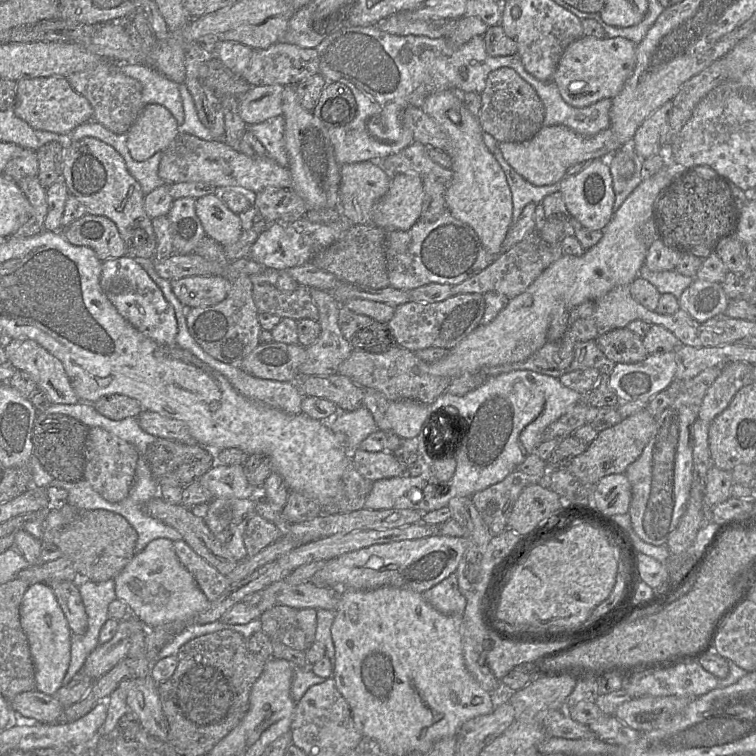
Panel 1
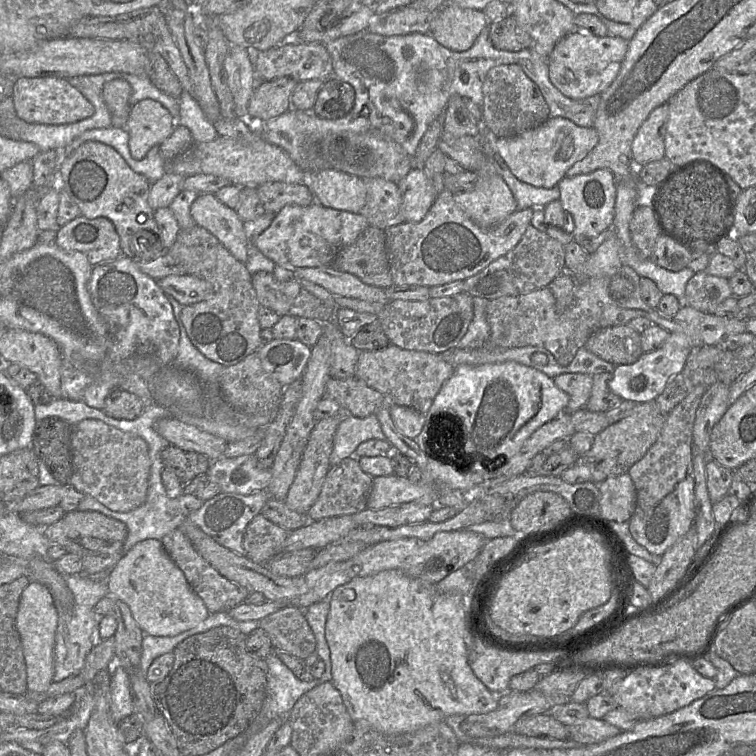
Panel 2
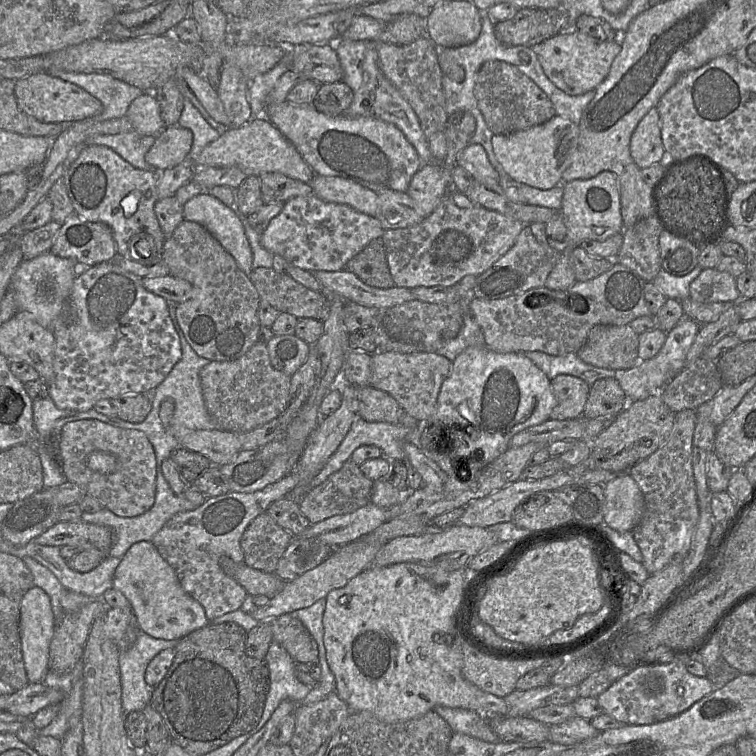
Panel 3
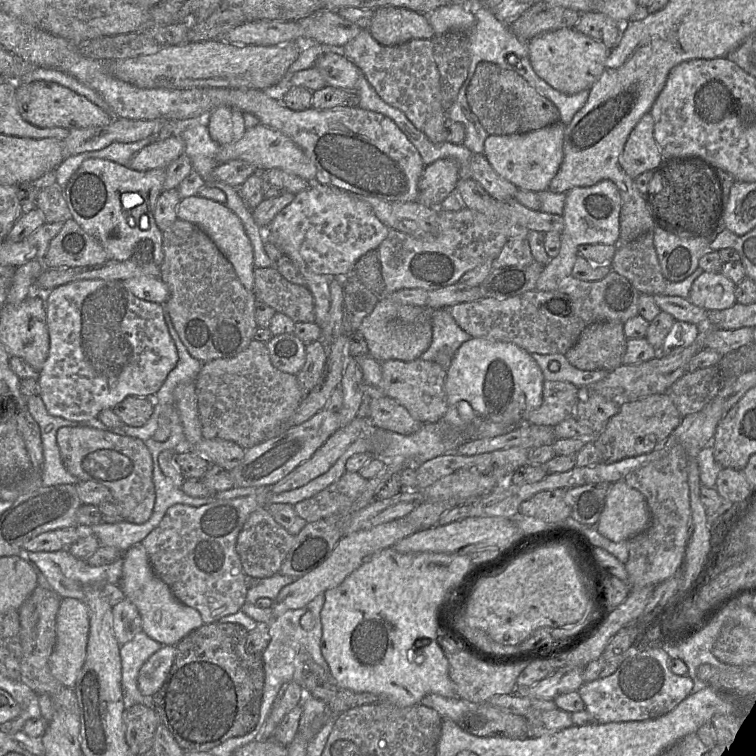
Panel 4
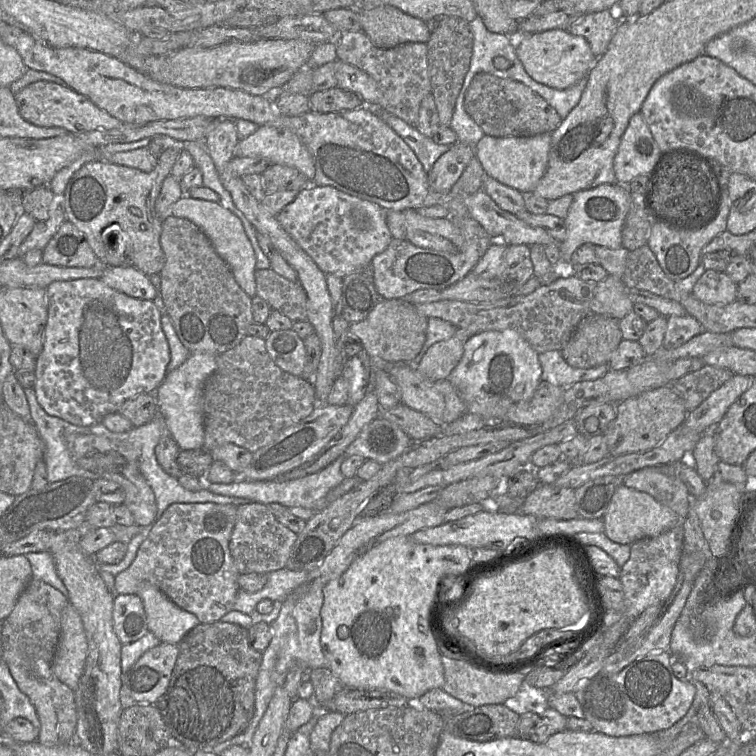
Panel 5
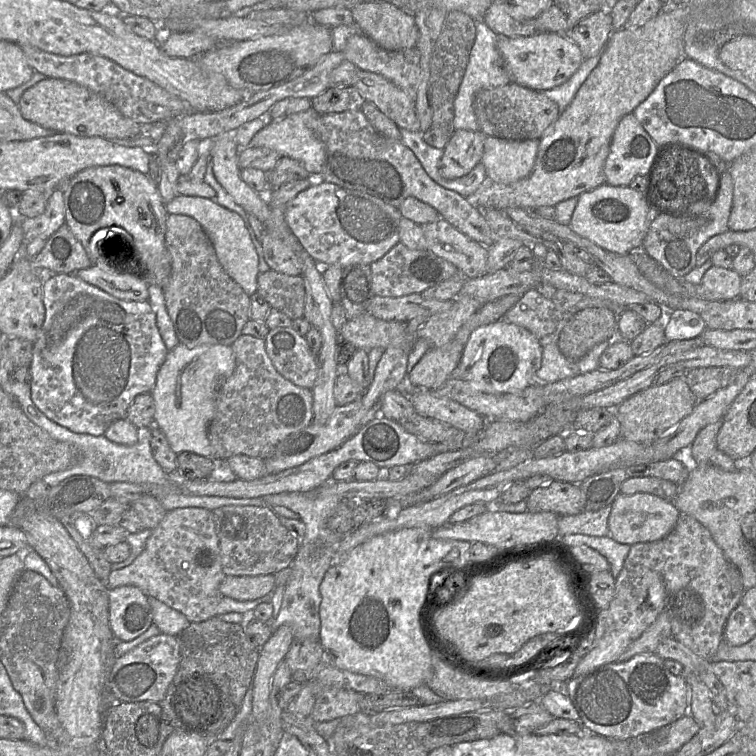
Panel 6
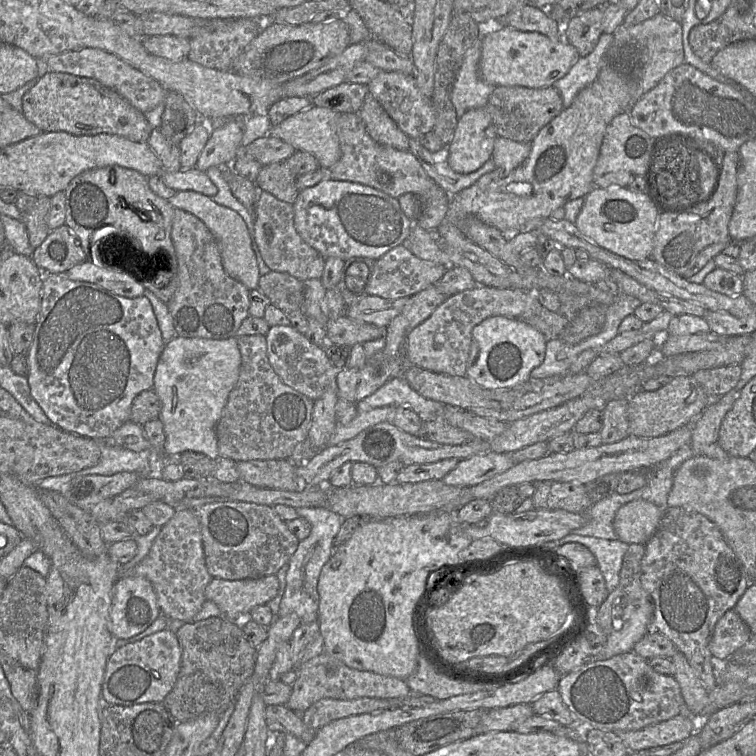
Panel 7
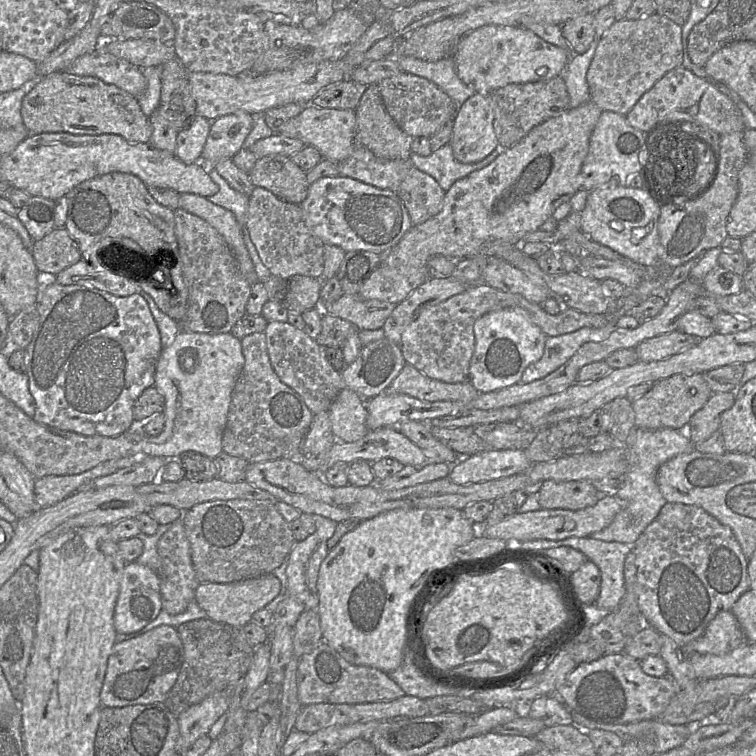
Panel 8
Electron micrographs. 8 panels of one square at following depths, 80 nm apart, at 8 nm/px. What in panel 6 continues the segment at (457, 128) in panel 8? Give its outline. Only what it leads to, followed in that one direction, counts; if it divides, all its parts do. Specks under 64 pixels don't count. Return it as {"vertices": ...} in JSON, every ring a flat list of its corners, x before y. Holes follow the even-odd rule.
{"vertices":[[455,130,440,161,441,176,450,180,467,175,482,161,486,137,481,130]]}

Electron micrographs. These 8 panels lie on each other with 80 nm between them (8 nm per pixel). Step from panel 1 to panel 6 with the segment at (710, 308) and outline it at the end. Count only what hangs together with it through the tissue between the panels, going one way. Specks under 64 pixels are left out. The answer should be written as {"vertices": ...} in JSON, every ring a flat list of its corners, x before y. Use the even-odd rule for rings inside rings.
{"vertices":[[712,266,702,277,701,285,708,291,720,295,721,301,740,297,742,277,733,269]]}

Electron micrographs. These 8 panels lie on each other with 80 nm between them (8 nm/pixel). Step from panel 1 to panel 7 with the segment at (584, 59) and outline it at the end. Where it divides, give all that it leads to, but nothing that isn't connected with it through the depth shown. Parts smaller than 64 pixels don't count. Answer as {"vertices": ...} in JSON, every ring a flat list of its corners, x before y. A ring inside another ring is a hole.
{"vertices":[[504,26,482,37,479,72,483,80,494,87,544,88,563,78,579,58,577,50,563,38,552,40,538,32,523,32]]}

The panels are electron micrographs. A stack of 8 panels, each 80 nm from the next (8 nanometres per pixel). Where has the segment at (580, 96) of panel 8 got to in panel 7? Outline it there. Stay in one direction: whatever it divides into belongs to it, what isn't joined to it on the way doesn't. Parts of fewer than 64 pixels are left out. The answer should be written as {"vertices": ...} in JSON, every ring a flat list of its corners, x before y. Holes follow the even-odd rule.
{"vertices":[[603,33,594,50,587,56,580,57,569,72,552,85,559,91,564,109,572,104,581,90,596,79,605,61,609,60,612,43,613,35]]}

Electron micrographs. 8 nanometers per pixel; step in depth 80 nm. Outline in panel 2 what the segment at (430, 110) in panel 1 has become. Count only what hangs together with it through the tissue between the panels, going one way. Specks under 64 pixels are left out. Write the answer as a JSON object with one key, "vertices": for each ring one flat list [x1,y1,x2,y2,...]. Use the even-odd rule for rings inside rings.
{"vertices":[[486,159,477,171,475,187,466,192,456,193,455,202,479,227,492,228,517,210,517,203,509,186]]}

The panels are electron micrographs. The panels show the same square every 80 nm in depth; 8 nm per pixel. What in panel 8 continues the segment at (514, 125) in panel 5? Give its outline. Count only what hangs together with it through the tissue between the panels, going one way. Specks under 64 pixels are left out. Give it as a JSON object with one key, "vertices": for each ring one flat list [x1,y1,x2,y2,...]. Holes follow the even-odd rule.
{"vertices":[[561,75,544,81,506,85,490,94,499,145,504,148,512,147,534,127,570,109,569,94]]}

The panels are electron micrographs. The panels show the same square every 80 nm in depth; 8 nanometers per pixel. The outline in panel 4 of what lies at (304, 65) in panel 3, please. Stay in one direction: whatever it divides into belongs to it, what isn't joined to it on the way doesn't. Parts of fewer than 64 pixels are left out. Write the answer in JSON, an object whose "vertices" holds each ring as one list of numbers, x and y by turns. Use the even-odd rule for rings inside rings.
{"vertices":[[333,51,320,56,314,67,320,71,327,85,335,88,355,90,358,80,363,75,350,60]]}

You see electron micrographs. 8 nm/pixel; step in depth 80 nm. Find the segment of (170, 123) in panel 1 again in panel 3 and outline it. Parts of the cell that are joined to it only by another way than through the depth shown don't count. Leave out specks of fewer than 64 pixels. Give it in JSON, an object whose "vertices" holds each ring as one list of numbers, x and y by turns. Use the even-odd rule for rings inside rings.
{"vertices":[[143,94,136,98,126,113,132,128,140,135,156,137,165,128,161,108,155,97]]}

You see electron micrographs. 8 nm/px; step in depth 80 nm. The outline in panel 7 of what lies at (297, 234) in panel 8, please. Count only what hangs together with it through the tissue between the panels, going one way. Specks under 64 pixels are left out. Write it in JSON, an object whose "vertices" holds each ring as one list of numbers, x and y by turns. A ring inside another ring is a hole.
{"vertices":[[260,191,254,219,254,235,261,256,271,271,285,272,302,281,321,278,325,258,298,234,294,225,293,204,281,201,269,192]]}

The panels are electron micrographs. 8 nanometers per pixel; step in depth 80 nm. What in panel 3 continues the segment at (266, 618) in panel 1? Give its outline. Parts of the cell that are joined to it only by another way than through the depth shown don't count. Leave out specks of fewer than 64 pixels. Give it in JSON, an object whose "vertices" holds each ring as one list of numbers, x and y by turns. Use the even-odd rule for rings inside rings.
{"vertices":[[291,613,269,621,272,639,279,643,289,655,301,663,318,663,318,646,304,624]]}

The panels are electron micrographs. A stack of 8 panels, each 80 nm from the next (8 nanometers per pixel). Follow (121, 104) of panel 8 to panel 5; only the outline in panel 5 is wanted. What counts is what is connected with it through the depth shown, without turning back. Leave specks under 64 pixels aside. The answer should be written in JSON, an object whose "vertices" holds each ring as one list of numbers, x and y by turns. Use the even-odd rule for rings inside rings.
{"vertices":[[40,80,24,87,15,97,22,118,40,127,61,127,70,133,80,134,98,129,110,130,123,124,66,84]]}

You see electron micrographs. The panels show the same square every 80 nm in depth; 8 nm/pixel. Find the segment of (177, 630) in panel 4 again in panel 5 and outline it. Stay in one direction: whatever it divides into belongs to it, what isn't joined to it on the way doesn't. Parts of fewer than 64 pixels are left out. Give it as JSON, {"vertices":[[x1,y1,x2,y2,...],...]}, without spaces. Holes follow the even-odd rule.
{"vertices":[[144,582,137,594,144,605,148,631,160,642,178,645,182,638,200,623,194,614,178,607,149,582]]}

